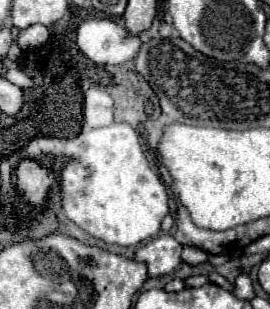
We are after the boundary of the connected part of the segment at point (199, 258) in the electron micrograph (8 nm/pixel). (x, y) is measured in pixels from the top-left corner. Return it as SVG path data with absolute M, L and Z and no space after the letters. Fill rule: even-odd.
M184 247L182 261L188 265L204 265L208 261L208 253L198 247Z

